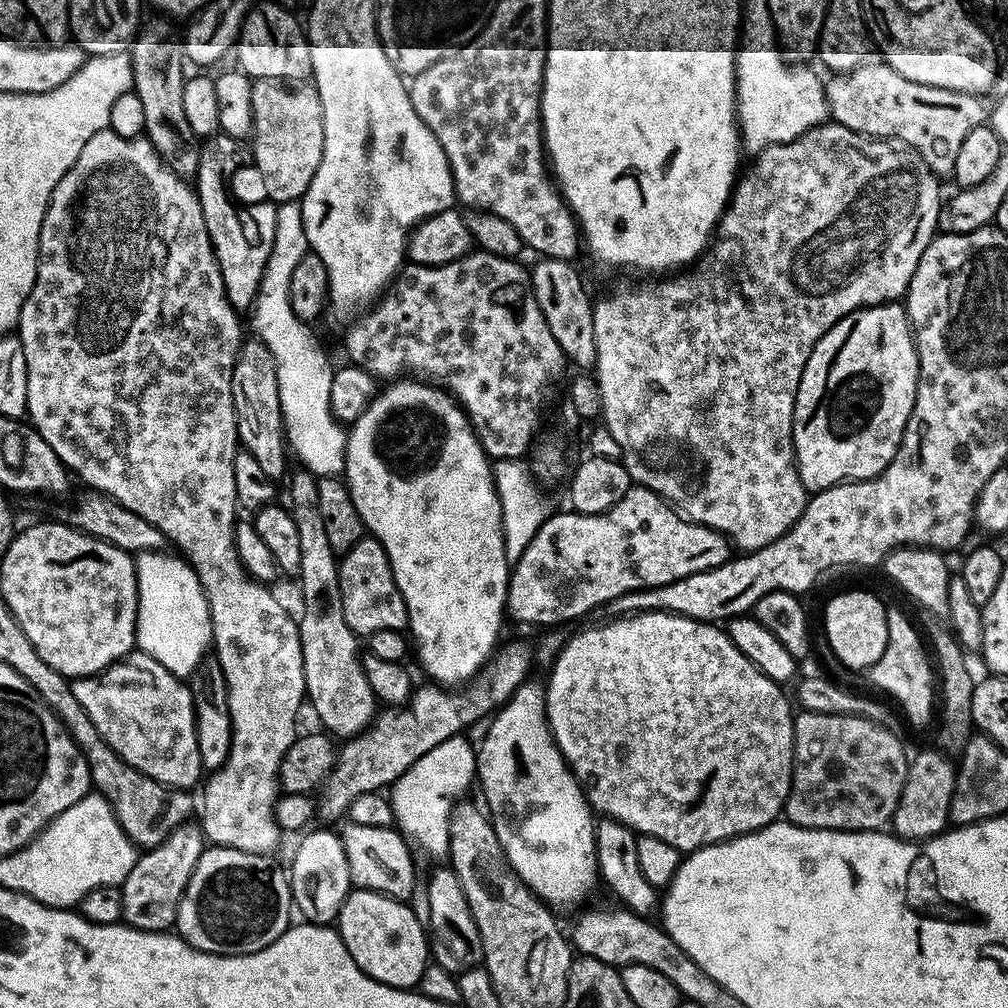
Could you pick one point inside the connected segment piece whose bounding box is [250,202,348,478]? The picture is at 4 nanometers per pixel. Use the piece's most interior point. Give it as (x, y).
(304, 373)

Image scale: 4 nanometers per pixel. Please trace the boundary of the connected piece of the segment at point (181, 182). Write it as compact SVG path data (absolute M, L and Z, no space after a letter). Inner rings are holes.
M105 130L94 134L94 138L90 138L90 142L86 142L86 147L82 150L82 154L78 154L78 162L74 162L74 166L70 166L70 170L66 170L66 174L62 178L62 182L58 182L58 186L54 186L54 194L52 200L48 204L48 209L44 215L44 221L40 227L40 261L36 267L36 281L30 290L30 294L26 298L26 302L22 306L22 314L20 315L20 323L18 325L18 335L22 342L22 350L26 354L26 406L28 407L26 416L33 428L38 434L42 434L42 438L46 438L46 446L50 446L50 450L54 450L54 454L58 454L58 458L64 463L65 468L73 477L81 476L88 483L89 489L97 492L103 492L104 495L116 500L122 506L126 506L126 510L134 510L134 514L142 514L142 518L146 518L146 522L150 522L154 526L158 526L158 530L162 530L162 534L166 534L166 538L173 545L177 544L179 555L187 559L192 565L192 569L196 571L196 576L200 580L200 584L204 587L204 593L208 599L208 609L210 610L210 618L212 619L212 644L214 645L215 659L220 662L220 669L224 672L226 678L226 686L228 687L228 705L230 706L230 714L232 715L232 745L230 746L230 754L226 758L226 762L217 772L211 773L207 777L204 788L204 805L199 805L198 823L204 833L204 839L209 845L223 846L226 848L238 848L253 852L259 856L267 856L275 853L275 848L280 844L280 836L282 830L276 825L276 802L281 795L280 786L280 767L282 766L282 758L286 754L286 750L292 745L298 735L296 729L296 715L300 712L300 703L303 705L306 700L304 691L304 667L302 666L302 642L300 641L300 625L286 609L280 605L280 600L271 592L271 587L265 586L261 581L252 579L238 558L238 550L236 549L236 526L238 523L238 505L236 503L236 491L234 490L234 458L238 451L238 437L236 434L236 411L234 410L234 394L232 393L232 371L236 365L236 356L240 353L242 343L242 335L240 336L240 320L237 309L233 308L228 295L224 292L224 283L222 282L222 274L220 267L216 261L216 252L212 248L210 242L210 234L206 230L206 218L202 214L202 206L200 205L200 197L196 195L196 189L185 177L174 174L169 170L164 161L154 150L154 146L143 135L134 138L122 138L116 132Z

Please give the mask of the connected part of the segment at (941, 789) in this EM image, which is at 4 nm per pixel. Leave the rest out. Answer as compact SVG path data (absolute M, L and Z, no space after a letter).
M920 752L908 761L908 777L902 786L890 828L902 840L928 840L949 827L950 798L956 785L957 765L944 752Z

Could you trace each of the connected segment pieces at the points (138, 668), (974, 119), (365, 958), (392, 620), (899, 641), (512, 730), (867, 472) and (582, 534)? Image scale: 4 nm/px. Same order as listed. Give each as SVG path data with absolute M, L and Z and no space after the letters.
M133 650L95 676L73 679L72 689L98 734L131 768L168 788L192 790L201 783L192 690L166 666L154 662L145 652Z
M869 62L853 72L829 75L824 93L828 115L835 123L863 136L907 146L940 178L952 176L966 134L990 116L989 105L984 105L981 97L910 82L910 78L902 78L898 70L883 62Z
M365 888L349 891L340 907L338 931L350 958L370 978L395 988L412 990L419 985L422 970L430 962L430 936L405 901Z
M365 535L349 552L343 553L339 561L340 589L342 590L342 614L346 614L346 626L356 633L357 637L366 638L374 634L374 630L404 630L408 627L408 611L402 598L402 590L394 582L392 567L388 561L386 550L376 541L375 536Z
M894 606L888 608L886 650L882 650L882 658L878 658L878 662L872 664L870 675L872 675L873 686L881 688L886 695L893 696L900 703L905 718L914 727L924 728L931 720L933 723L932 707L935 709L938 704L938 688L935 683L932 685L934 664L930 659L930 652L926 647L925 637L920 637L919 630L908 621L907 614L899 612Z
M525 682L520 685L518 691L509 698L508 703L503 705L491 717L492 725L488 728L488 733L484 736L484 741L478 744L478 755L476 758L476 775L478 784L484 787L484 800L487 811L490 813L490 819L494 830L498 834L498 842L502 842L502 850L508 859L508 865L516 872L516 876L529 890L544 901L549 906L560 908L572 908L575 904L583 905L588 895L596 888L596 883L601 883L600 864L596 860L596 820L591 804L588 803L588 798L584 794L583 788L580 787L580 781L576 779L575 774L568 763L564 760L564 756L560 753L560 747L556 744L556 739L552 737L552 729L548 726L548 711L544 705L545 685L532 684L533 682Z
M900 302L875 304L872 308L859 308L849 316L844 316L826 335L814 346L810 358L806 362L806 370L802 370L802 382L798 386L796 405L794 406L794 418L792 419L792 441L796 451L796 469L800 475L805 489L815 494L824 488L832 488L836 484L848 481L870 480L877 476L894 457L900 445L900 439L904 433L906 422L912 413L912 407L916 401L916 383L918 382L918 354L916 353L916 341L912 334L912 325L908 322L908 314L905 305Z
M633 486L628 489L627 494L611 510L602 513L601 516L587 516L581 512L573 512L571 510L560 512L557 516L556 513L549 515L548 519L544 521L544 525L538 530L538 534L534 534L530 546L526 546L522 558L514 561L514 567L511 569L508 577L506 612L511 619L513 616L514 619L521 620L524 624L552 624L548 626L560 626L556 624L564 624L567 620L576 620L579 616L584 616L587 612L594 611L599 604L600 607L606 606L611 600L627 592L633 592L639 588L657 588L666 582L674 582L678 578L686 578L690 574L698 574L707 568L722 566L730 559L728 548L730 549L730 541L727 536L716 532L713 528L707 528L701 524L693 524L691 520L677 512L667 500L663 500L654 490Z

